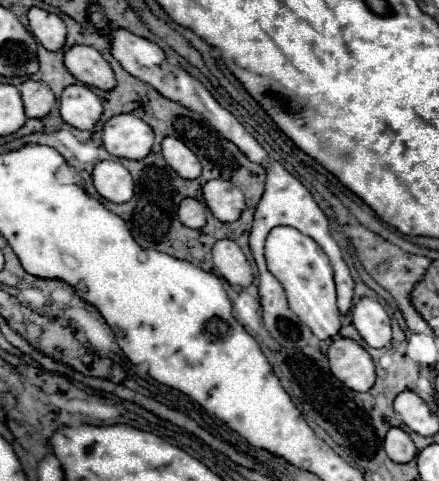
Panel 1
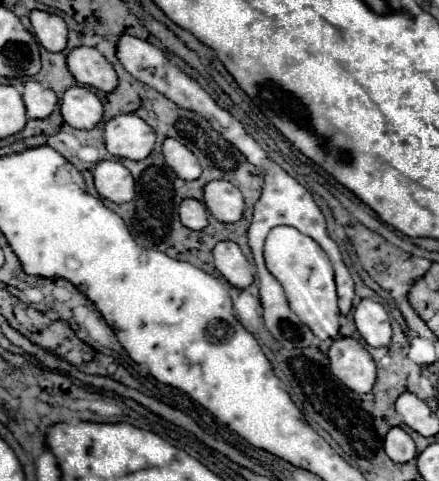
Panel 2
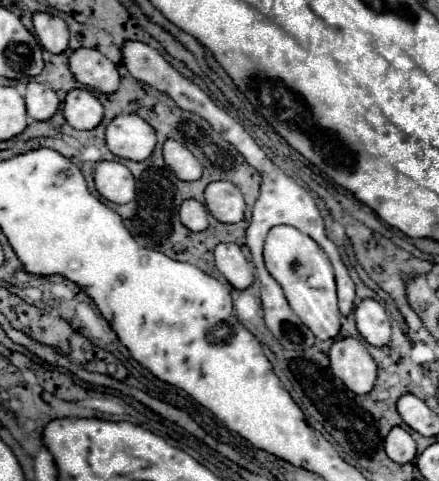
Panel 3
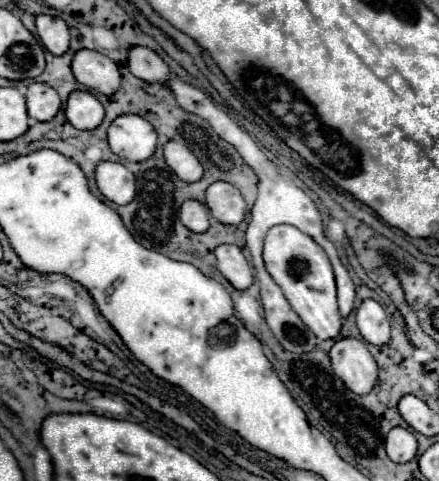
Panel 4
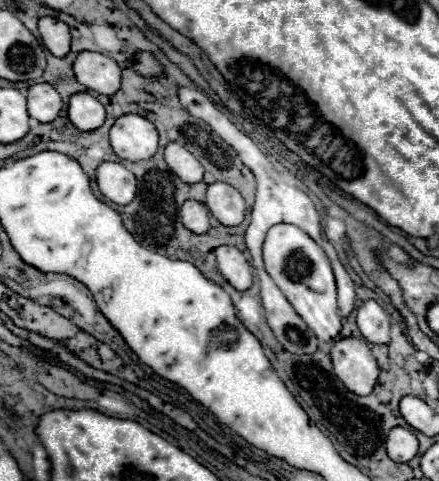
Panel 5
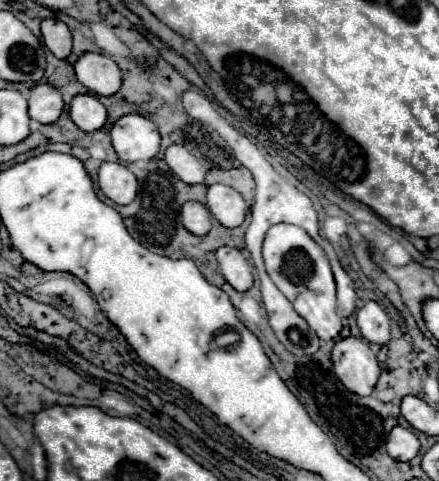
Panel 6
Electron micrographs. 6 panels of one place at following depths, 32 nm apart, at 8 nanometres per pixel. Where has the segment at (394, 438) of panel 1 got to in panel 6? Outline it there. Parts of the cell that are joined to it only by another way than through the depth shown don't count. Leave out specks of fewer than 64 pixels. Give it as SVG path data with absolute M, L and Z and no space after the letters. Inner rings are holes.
M396 426L396 428L392 428L392 432L386 440L386 450L388 450L390 458L394 458L398 462L408 462L418 454L420 442L412 430Z

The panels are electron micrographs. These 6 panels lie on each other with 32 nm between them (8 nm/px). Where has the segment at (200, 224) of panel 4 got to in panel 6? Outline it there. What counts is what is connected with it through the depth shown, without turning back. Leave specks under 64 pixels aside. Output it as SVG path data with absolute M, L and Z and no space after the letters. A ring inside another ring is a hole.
M188 202L188 204L184 204L180 216L182 216L182 224L186 226L186 230L190 230L196 236L204 236L212 228L212 224L210 224L210 212L200 202Z

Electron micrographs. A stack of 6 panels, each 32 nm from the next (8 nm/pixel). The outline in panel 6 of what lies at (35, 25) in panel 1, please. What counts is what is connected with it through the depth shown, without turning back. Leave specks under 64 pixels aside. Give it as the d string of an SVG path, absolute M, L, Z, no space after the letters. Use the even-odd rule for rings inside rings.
M44 18L40 24L44 44L56 58L66 58L72 50L72 36L64 22L54 18Z

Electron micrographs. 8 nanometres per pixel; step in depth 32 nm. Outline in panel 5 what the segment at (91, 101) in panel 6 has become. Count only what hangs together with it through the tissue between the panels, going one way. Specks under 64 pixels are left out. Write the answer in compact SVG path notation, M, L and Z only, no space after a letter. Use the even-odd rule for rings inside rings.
M76 92L68 104L68 118L78 130L96 130L104 122L104 106L90 92Z

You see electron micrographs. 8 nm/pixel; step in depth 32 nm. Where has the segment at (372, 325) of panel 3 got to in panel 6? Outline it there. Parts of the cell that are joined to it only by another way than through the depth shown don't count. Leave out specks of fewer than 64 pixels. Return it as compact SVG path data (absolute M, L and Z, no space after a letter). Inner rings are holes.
M372 300L358 310L358 328L368 342L388 344L390 340L390 318Z

